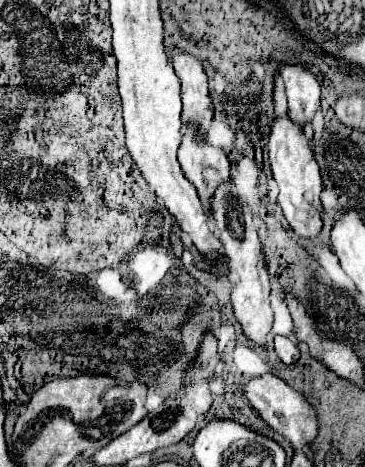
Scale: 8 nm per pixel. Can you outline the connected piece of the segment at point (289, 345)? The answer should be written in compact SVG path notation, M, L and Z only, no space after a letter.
M274 337L274 351L284 365L294 365L300 359L300 351L288 337Z

